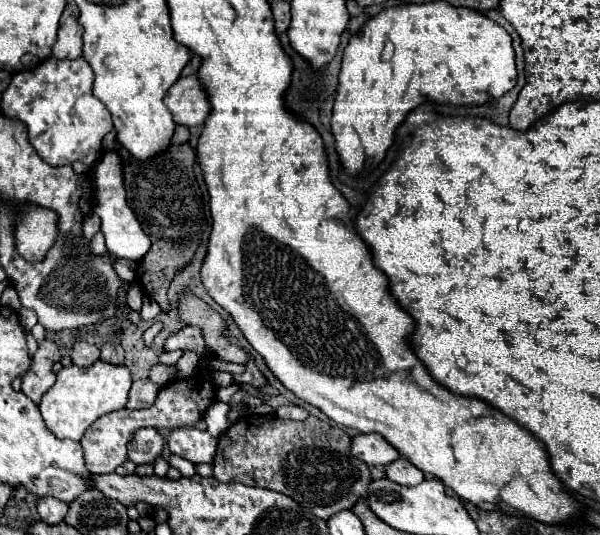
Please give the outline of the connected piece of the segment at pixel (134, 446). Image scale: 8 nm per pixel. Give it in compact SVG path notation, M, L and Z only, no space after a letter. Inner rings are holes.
M144 427L132 435L128 443L128 459L134 461L136 465L154 463L154 459L162 455L162 449L164 449L162 435L152 427Z

